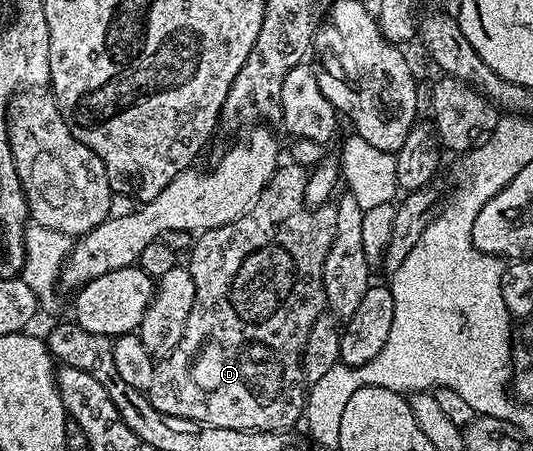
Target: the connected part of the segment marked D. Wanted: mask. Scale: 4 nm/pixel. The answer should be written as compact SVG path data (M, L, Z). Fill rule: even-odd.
M284 163L277 168L270 183L262 191L258 203L246 215L242 215L234 223L226 223L217 229L205 229L195 238L196 246L192 249L192 258L186 261L186 267L194 279L194 307L190 311L190 319L178 347L170 351L168 357L156 361L154 379L146 391L148 402L158 411L166 415L178 415L182 419L194 419L198 423L210 423L210 427L230 427L234 431L262 431L263 433L278 433L288 431L288 428L304 416L306 404L306 380L301 369L303 348L306 347L310 329L325 312L324 299L324 260L330 251L330 243L334 243L334 227L336 226L336 211L331 204L310 207L304 201L309 170L295 163Z

